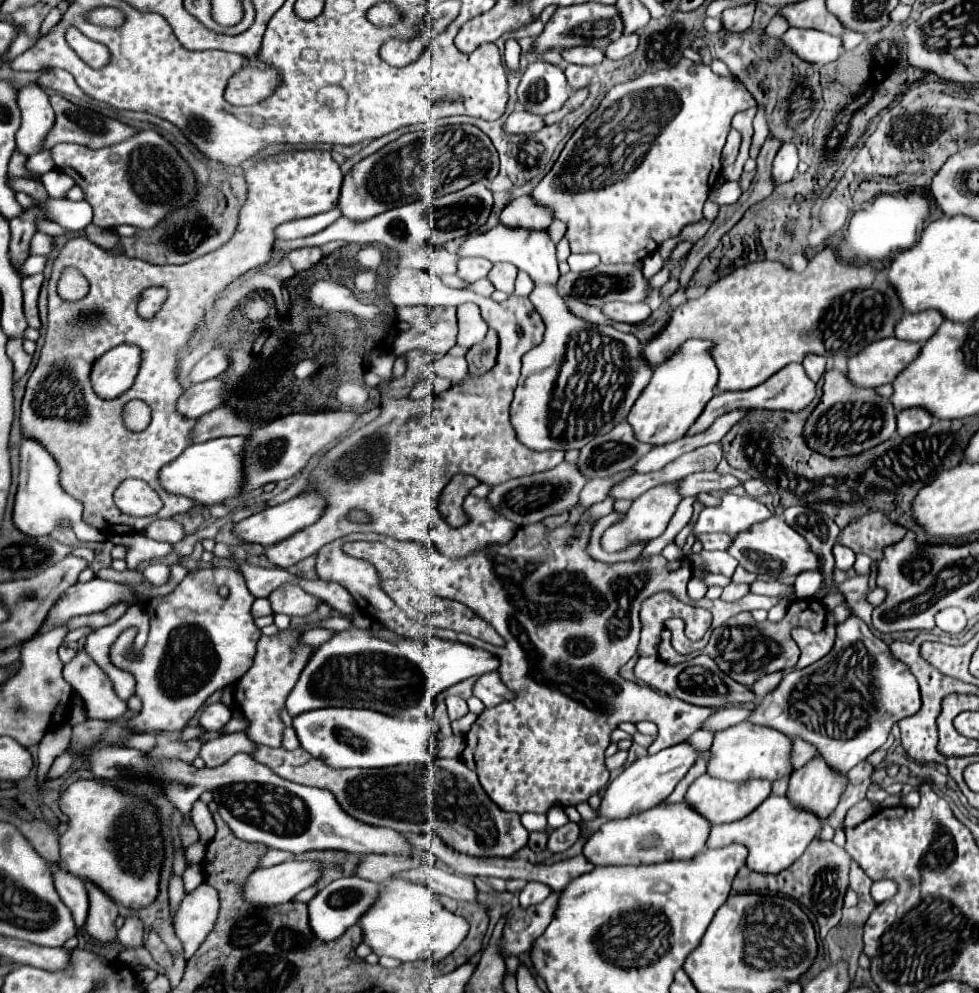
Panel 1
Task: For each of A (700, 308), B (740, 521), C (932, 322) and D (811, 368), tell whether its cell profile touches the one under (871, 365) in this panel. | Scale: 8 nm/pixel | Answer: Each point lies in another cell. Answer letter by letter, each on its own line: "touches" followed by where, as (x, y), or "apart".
A: touches (870, 343)
B: apart
C: touches (907, 341)
D: apart

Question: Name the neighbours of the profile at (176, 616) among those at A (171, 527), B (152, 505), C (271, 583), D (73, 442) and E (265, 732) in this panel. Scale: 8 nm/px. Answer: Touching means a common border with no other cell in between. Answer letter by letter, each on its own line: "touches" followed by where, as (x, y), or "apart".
A: apart
B: apart
C: touches (245, 582)
D: apart
E: touches (251, 664)

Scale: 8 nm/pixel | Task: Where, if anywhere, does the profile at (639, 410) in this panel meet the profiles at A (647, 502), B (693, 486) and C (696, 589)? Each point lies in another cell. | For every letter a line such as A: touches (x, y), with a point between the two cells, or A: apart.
A: apart
B: apart
C: apart

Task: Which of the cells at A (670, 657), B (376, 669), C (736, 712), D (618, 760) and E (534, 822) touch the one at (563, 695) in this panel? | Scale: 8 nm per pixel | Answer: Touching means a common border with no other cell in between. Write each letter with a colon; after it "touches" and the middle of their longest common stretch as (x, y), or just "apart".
A: touches (672, 643)
B: touches (474, 646)
C: touches (707, 718)
D: touches (605, 764)
E: touches (533, 812)

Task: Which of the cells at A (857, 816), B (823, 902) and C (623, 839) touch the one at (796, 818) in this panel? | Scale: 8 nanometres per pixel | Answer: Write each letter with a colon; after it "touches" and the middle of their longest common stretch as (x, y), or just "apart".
A: apart
B: touches (786, 867)
C: touches (707, 836)

